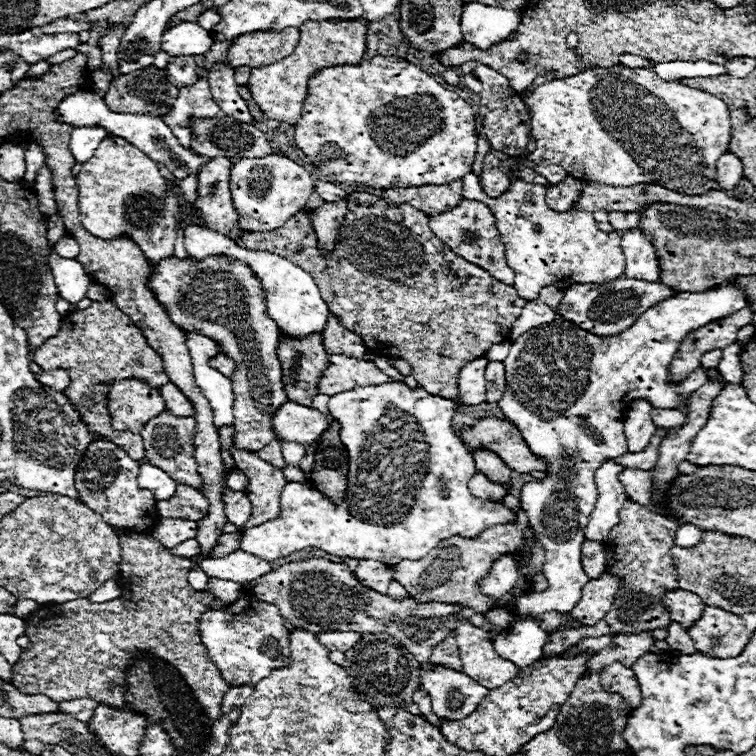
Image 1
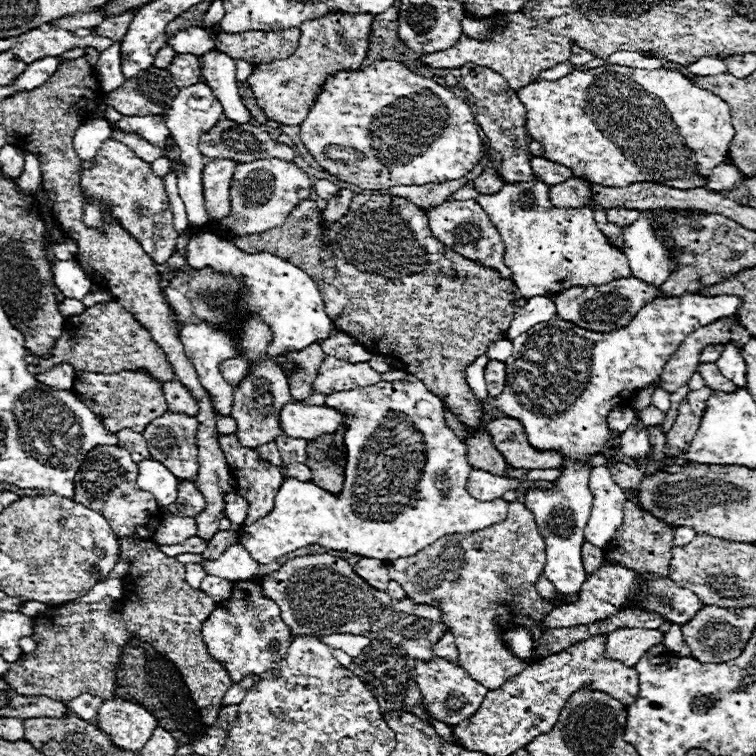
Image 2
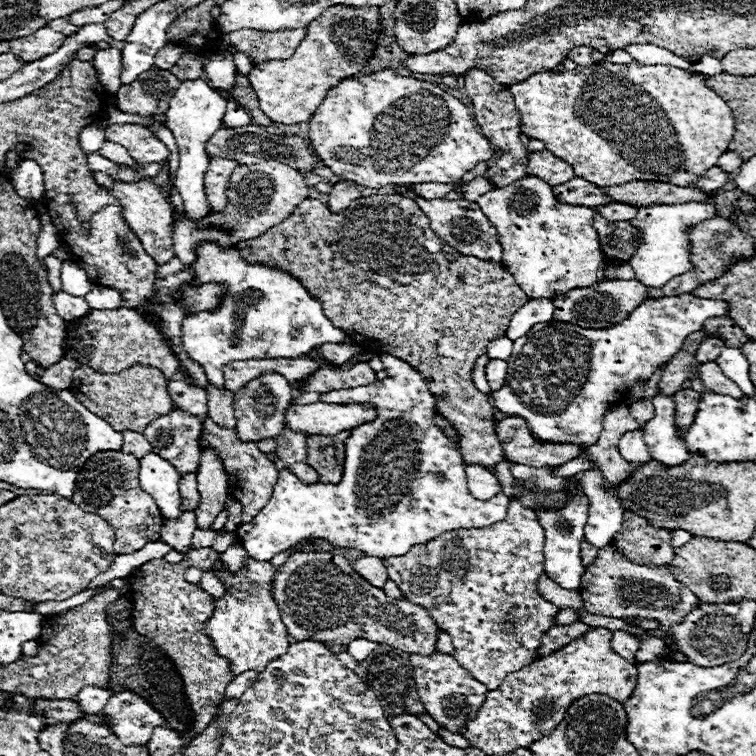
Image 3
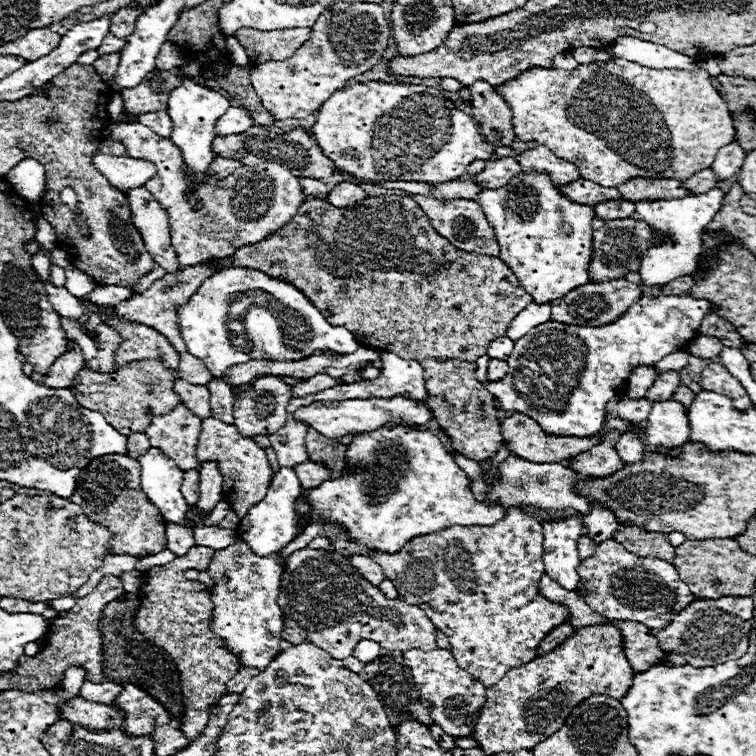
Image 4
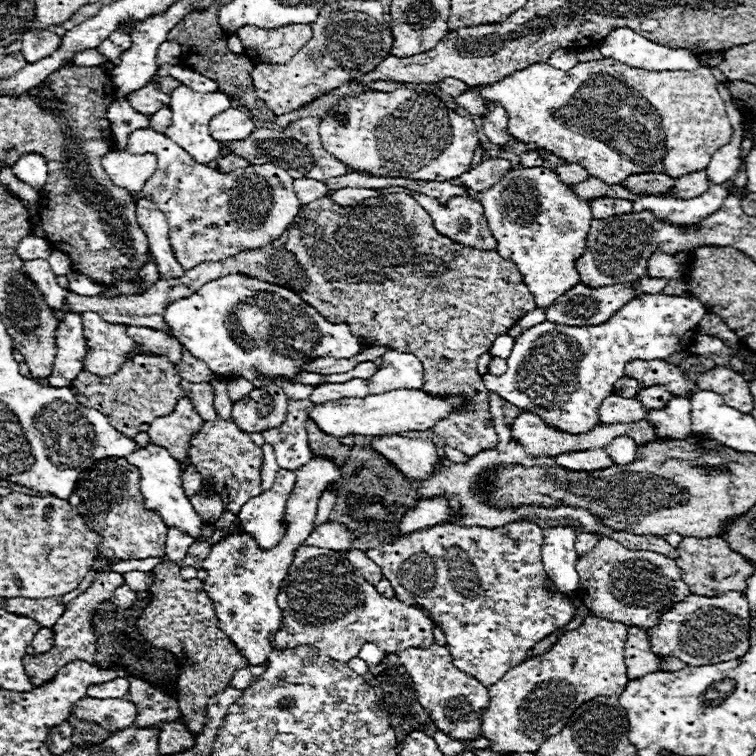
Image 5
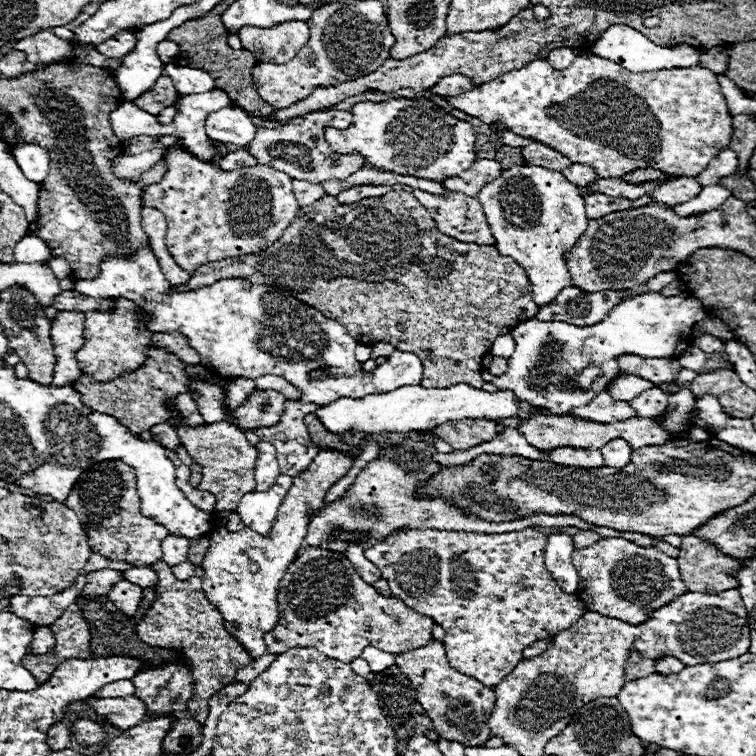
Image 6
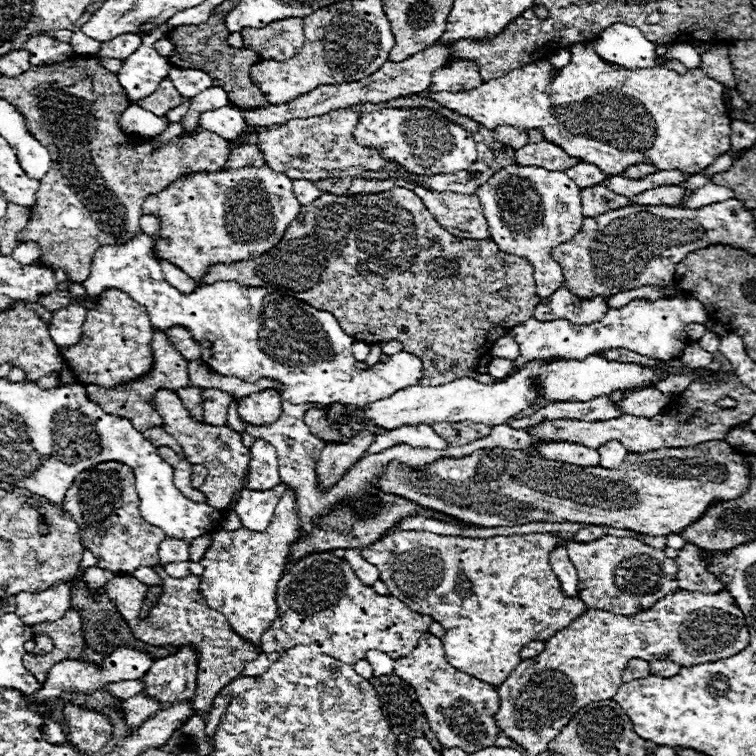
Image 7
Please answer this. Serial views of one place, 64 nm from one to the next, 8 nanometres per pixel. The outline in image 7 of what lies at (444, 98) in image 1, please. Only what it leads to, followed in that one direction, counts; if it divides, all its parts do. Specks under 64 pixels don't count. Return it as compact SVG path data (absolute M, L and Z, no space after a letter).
M400 110L360 112L360 126L354 138L364 146L380 146L388 158L416 174L456 174L476 162L476 142L464 128L440 118L434 110Z

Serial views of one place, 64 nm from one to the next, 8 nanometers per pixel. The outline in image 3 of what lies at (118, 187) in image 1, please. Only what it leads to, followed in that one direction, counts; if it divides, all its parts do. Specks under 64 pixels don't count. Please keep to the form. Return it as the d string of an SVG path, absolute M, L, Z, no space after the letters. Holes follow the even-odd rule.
M106 140L104 142L104 146L100 148L100 154L104 156L104 158L108 158L108 160L114 160L114 162L118 162L118 164L136 164L136 160L132 160L130 158L130 154L128 154L128 150L124 148L124 146L120 146L120 144L116 144L116 142L110 142L110 140ZM96 172L96 180L102 186L108 186L108 190L112 190L112 194L116 194L116 198L122 200L122 214L124 220L132 226L132 230L136 232L136 236L140 238L140 242L144 242L144 250L148 256L152 256L156 260L156 264L166 264L174 258L174 244L172 244L172 208L164 202L160 190L154 186L154 182L148 180L140 180L140 182L114 182L110 176Z

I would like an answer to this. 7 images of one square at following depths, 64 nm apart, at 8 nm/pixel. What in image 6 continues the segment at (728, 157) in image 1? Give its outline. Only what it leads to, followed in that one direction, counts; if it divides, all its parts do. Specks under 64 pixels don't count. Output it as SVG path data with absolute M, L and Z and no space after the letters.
M676 178L676 180L670 180L662 186L656 186L654 192L650 192L650 198L652 202L662 204L662 206L674 206L674 204L680 204L680 202L686 202L688 198L692 198L692 194L698 194L700 192L700 184L696 182L696 178Z

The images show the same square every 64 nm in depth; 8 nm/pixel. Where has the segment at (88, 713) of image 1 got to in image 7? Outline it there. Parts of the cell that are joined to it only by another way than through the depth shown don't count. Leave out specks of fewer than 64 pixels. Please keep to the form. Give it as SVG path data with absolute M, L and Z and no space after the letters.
M122 680L110 686L110 692L116 694L118 698L132 698L136 694L140 694L144 690L144 682L142 680Z

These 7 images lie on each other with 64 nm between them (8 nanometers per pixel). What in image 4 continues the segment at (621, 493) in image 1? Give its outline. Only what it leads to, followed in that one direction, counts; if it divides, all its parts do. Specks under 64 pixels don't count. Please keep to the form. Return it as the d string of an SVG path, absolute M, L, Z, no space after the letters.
M600 506L590 508L590 516L584 520L584 524L586 524L588 534L594 538L596 544L608 540L618 528L618 522L616 522L614 514L610 510L600 508Z

